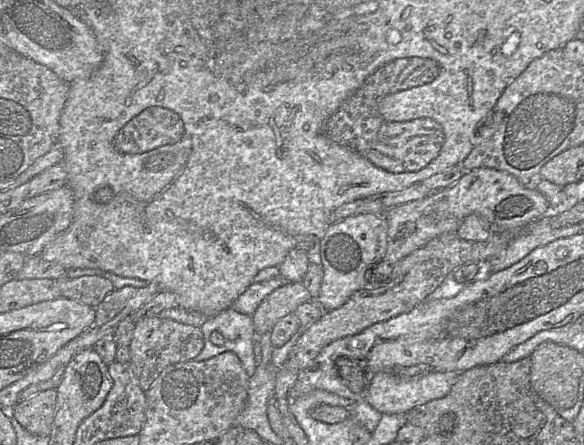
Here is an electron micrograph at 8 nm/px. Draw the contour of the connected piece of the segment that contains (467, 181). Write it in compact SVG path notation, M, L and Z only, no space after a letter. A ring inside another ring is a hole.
M493 168L464 171L461 178L452 186L431 191L421 200L397 205L386 211L385 256L376 266L366 270L365 288L384 285L401 259L425 246L437 236L456 233L462 221L471 214L481 216L493 229L518 230L543 217L549 211L550 205L540 191L524 187L517 178L507 172Z

